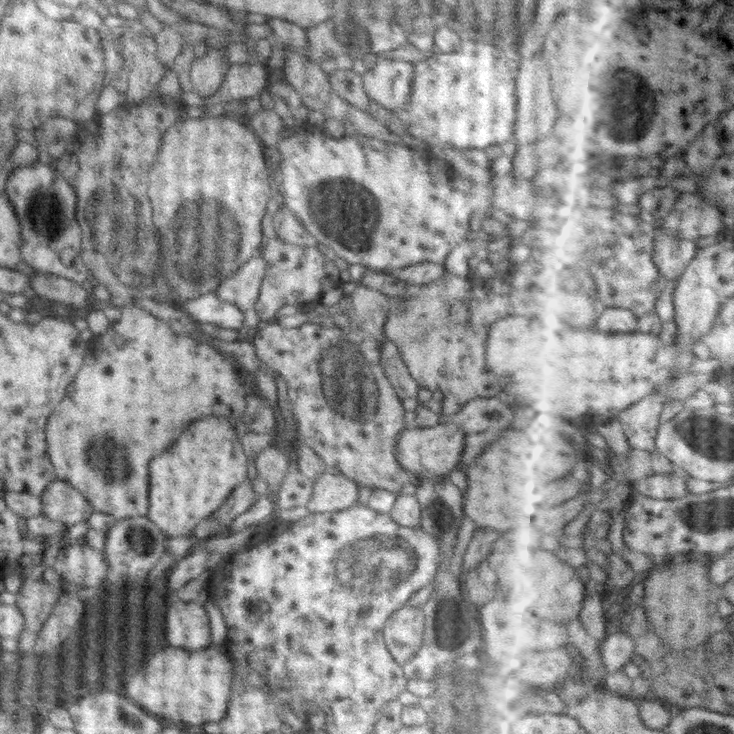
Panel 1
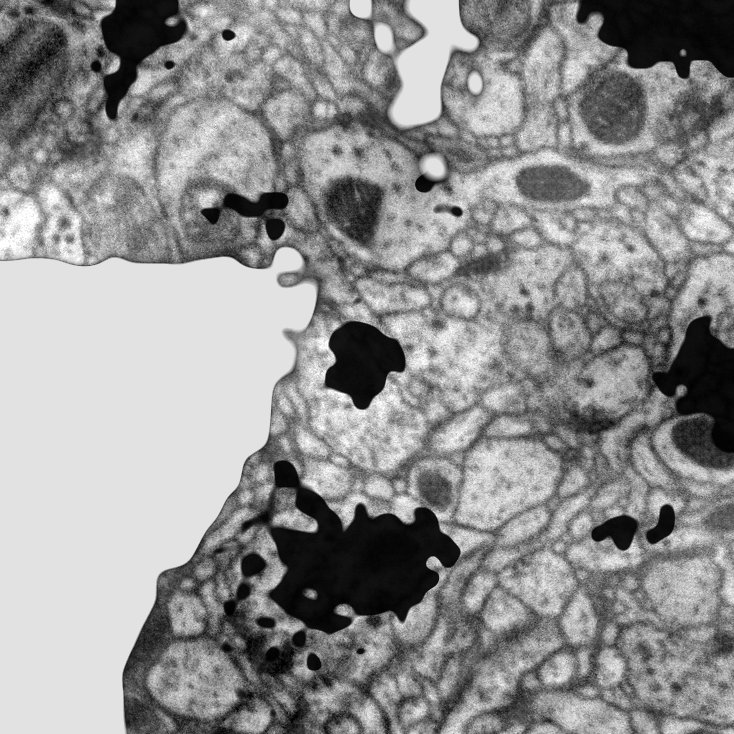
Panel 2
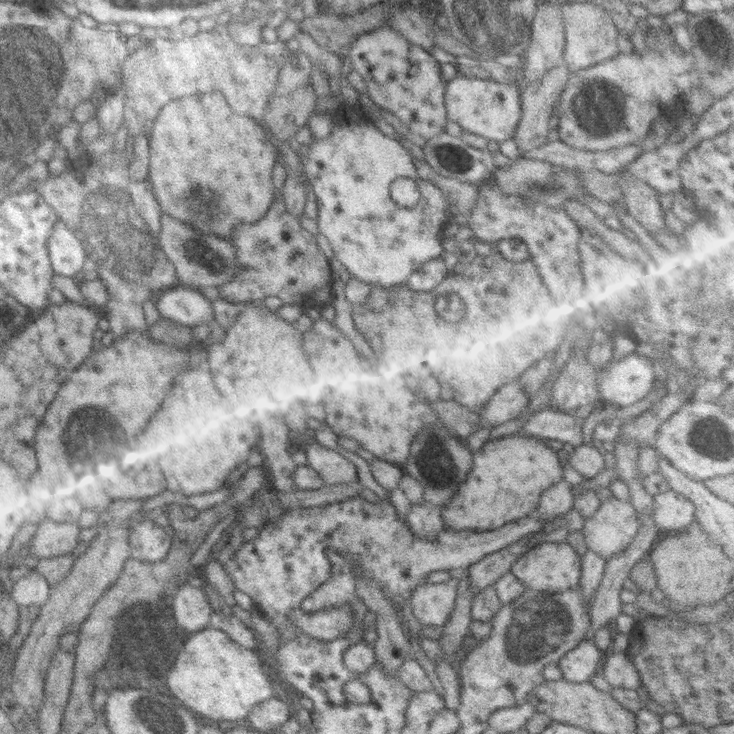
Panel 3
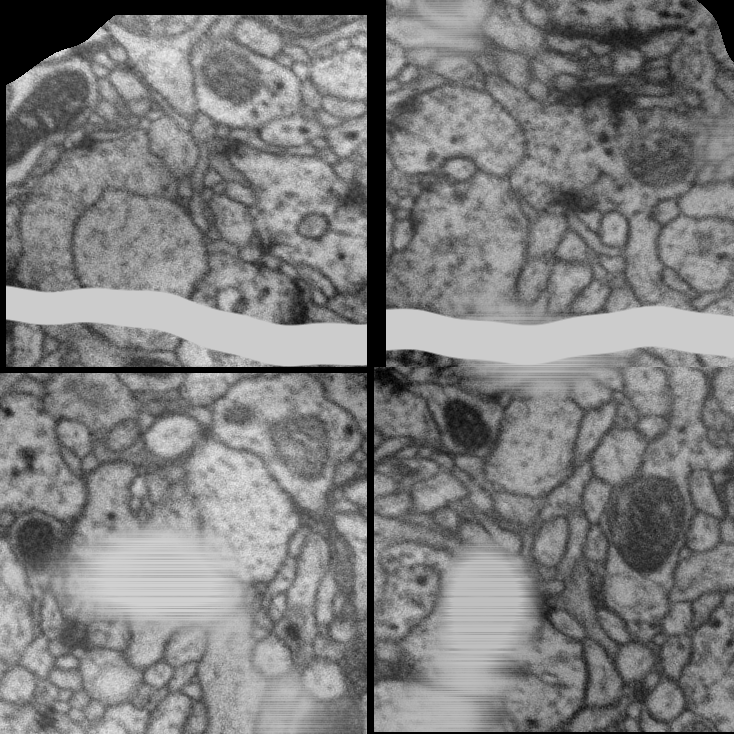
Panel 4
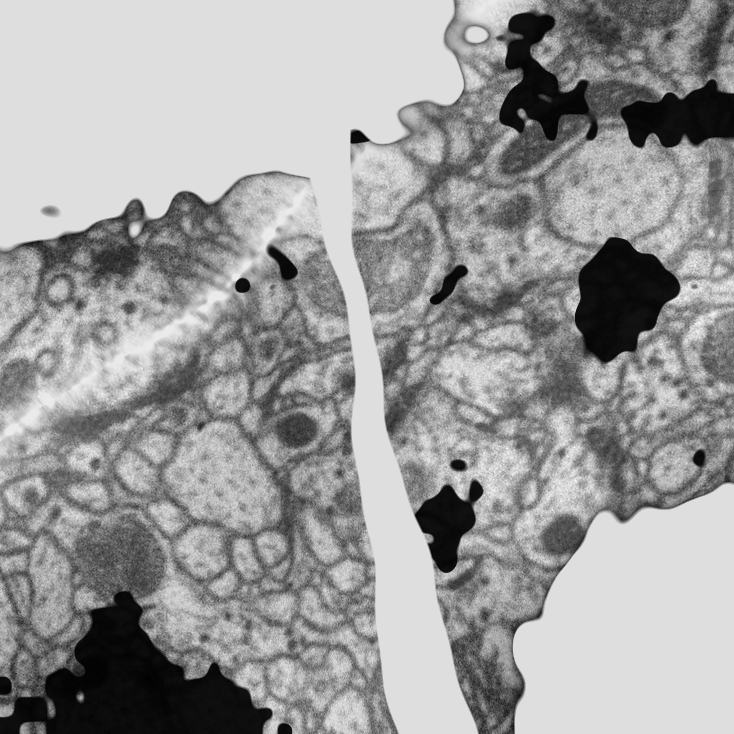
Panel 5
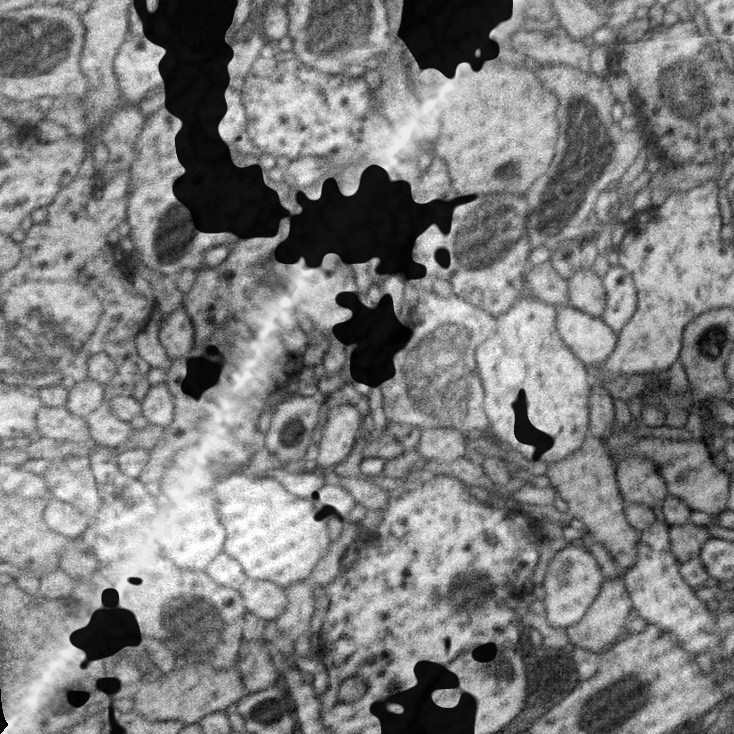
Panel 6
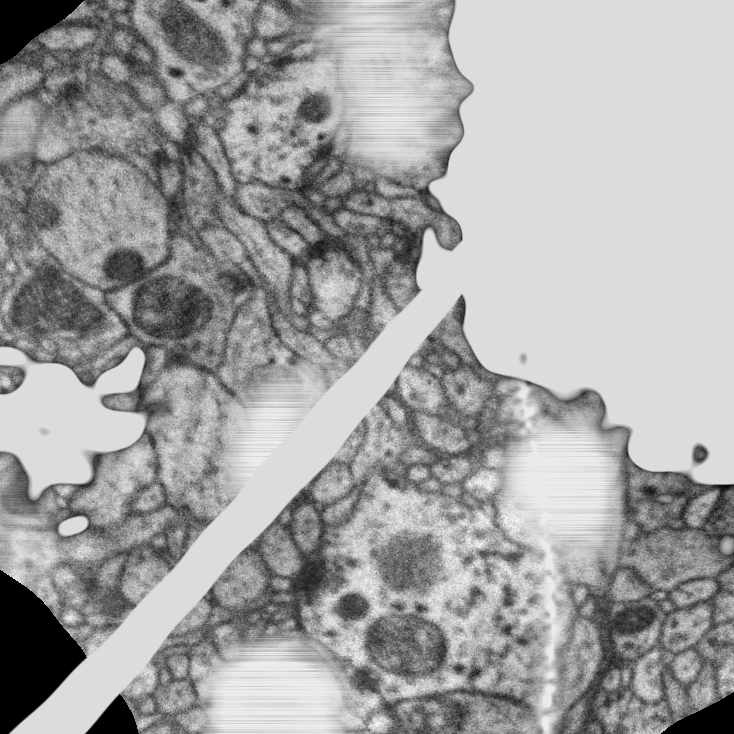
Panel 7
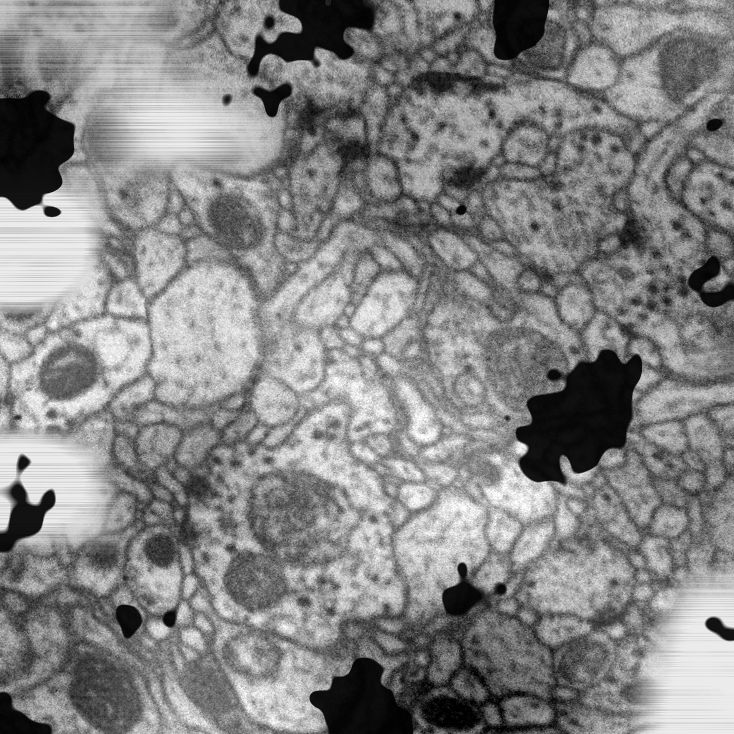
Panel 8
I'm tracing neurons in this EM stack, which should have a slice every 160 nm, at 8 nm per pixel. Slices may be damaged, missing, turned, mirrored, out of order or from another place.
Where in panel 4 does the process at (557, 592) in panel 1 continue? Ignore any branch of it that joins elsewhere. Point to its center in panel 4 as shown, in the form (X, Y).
(620, 454)

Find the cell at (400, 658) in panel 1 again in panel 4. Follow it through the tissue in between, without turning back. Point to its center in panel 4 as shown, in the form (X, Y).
(550, 542)

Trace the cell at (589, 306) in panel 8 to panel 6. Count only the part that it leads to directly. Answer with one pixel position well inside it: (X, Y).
(176, 335)

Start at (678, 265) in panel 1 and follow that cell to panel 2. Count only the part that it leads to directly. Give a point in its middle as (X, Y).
(664, 234)

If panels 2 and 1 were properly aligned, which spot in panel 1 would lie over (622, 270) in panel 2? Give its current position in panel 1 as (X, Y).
(623, 262)

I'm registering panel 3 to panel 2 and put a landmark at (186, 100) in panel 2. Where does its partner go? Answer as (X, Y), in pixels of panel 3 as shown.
(176, 104)

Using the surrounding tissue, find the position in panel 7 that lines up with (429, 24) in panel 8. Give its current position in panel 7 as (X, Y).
(225, 33)

